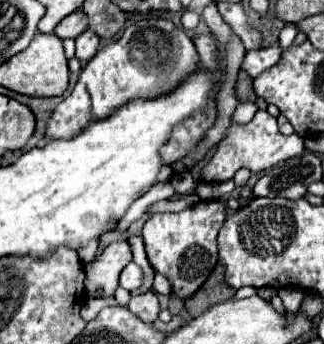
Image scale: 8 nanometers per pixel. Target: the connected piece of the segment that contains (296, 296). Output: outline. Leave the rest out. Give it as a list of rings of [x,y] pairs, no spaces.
[[[279,289],[279,297],[283,299],[283,305],[289,313],[297,313],[303,303],[303,291],[301,289]]]

